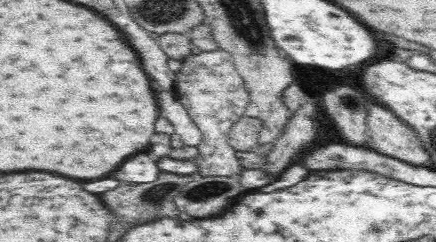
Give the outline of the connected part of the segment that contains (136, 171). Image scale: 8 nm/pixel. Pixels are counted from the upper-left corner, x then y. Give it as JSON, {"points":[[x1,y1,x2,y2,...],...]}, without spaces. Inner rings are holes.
{"points":[[136,154,128,162,124,162,112,176,130,184,154,182,161,171,156,162,157,159,153,156,150,158,148,154]]}

